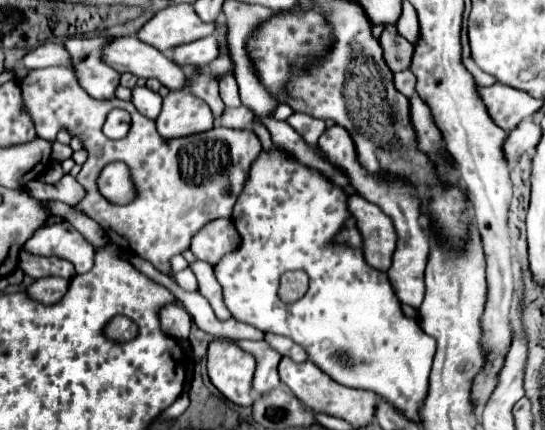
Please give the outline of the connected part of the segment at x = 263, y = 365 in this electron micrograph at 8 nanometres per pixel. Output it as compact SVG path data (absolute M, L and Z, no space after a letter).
M239 341L239 347L251 353L257 361L257 369L253 375L253 393L265 395L281 385L277 375L277 365L281 361L281 355L275 349L271 349L267 341Z

